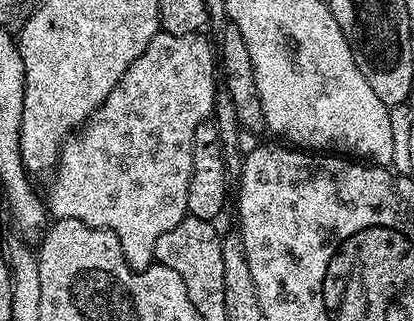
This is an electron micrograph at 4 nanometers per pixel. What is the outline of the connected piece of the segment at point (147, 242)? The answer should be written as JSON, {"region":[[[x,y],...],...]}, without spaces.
{"region":[[[159,30],[158,34],[152,37],[148,49],[144,49],[144,53],[140,53],[140,57],[136,57],[136,61],[132,61],[132,65],[124,73],[124,77],[120,77],[120,81],[112,89],[112,93],[108,93],[106,100],[94,110],[93,115],[63,143],[62,152],[58,155],[57,168],[52,175],[54,180],[50,183],[50,199],[48,195],[49,214],[54,219],[84,221],[84,225],[89,227],[99,227],[116,233],[116,237],[124,249],[124,257],[134,271],[143,271],[144,268],[155,262],[157,239],[164,233],[168,233],[168,229],[176,229],[176,225],[180,225],[180,221],[185,219],[188,214],[186,206],[188,205],[188,181],[192,177],[192,137],[196,137],[196,125],[207,122],[213,116],[216,94],[216,86],[214,87],[216,51],[212,43],[209,43],[204,36],[205,34],[202,33],[173,35]]]}

